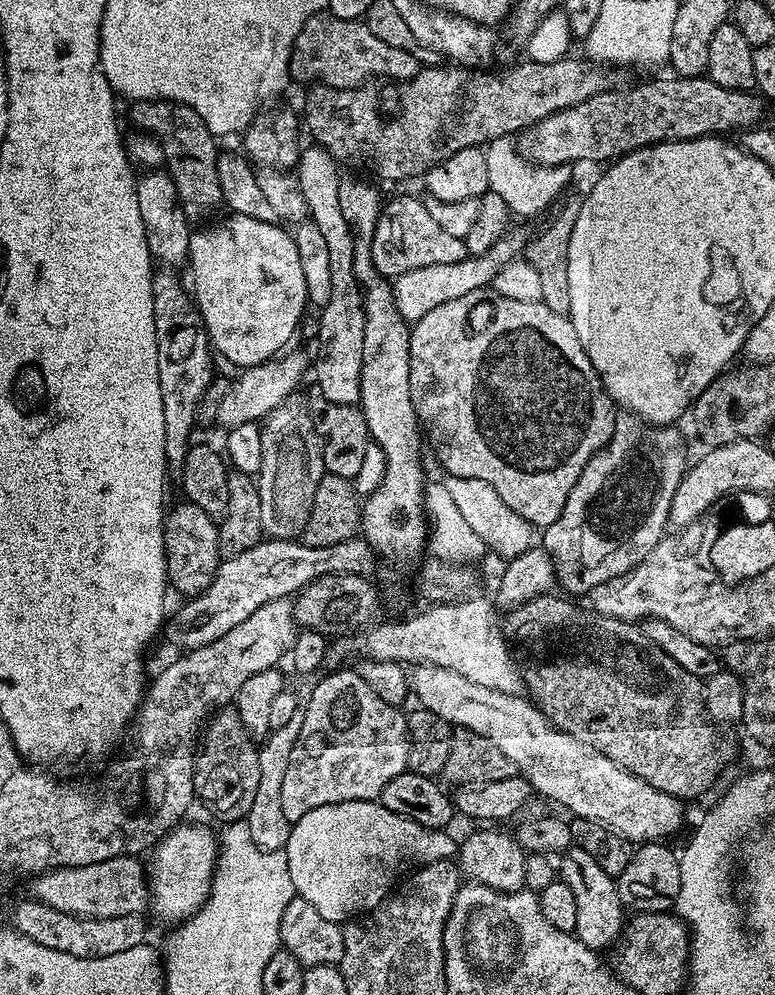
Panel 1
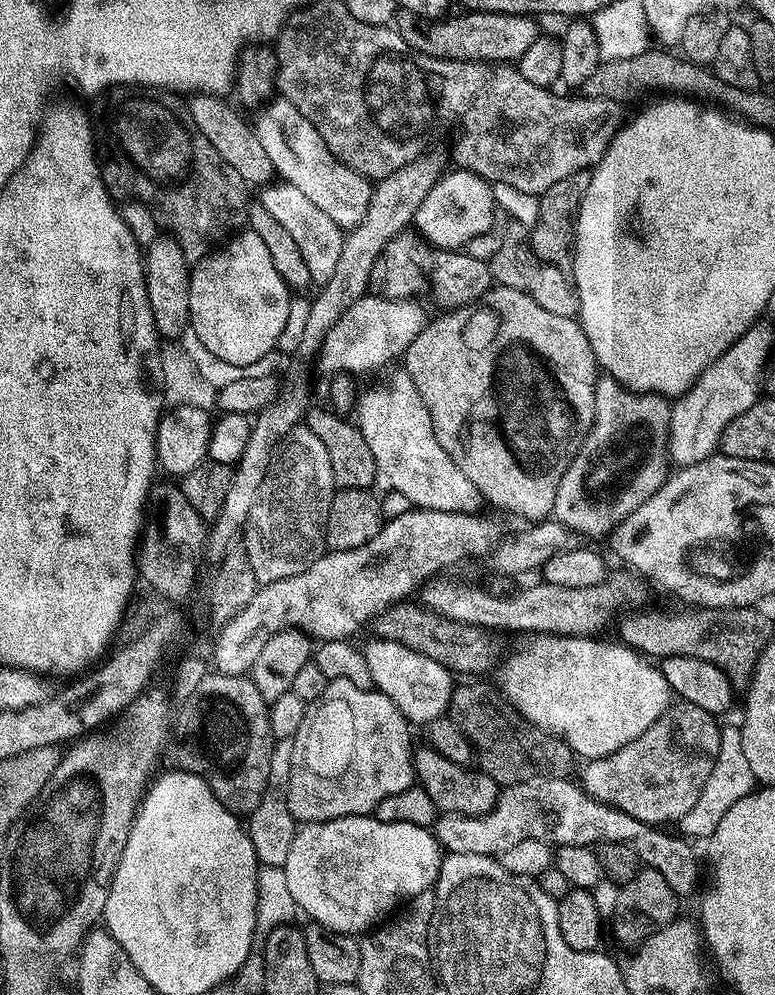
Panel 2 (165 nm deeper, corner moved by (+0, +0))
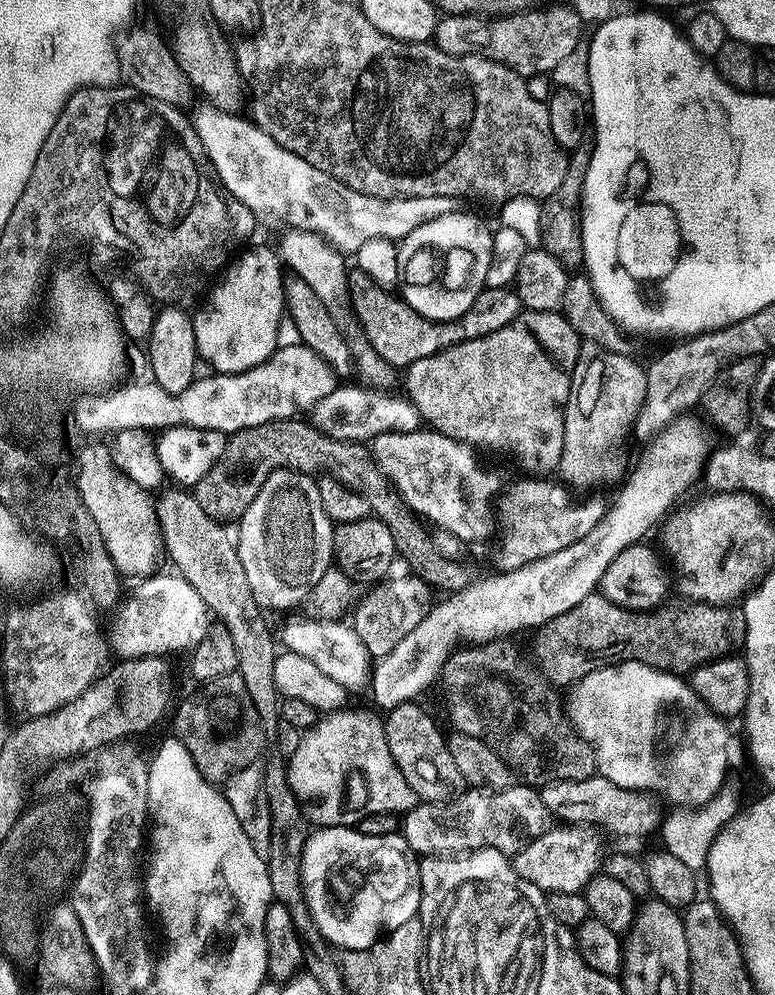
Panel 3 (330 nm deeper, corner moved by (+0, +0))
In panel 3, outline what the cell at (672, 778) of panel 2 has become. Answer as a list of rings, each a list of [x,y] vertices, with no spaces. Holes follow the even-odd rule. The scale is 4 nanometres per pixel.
[[[599,774],[590,780],[555,781],[543,789],[542,795],[548,806],[548,811],[559,821],[567,822],[572,826],[597,826],[596,824],[601,824],[616,836],[640,836],[644,832],[644,828],[640,824],[655,824],[656,826],[662,820],[661,814],[659,815],[654,809],[648,808],[653,800],[649,793],[620,788]]]

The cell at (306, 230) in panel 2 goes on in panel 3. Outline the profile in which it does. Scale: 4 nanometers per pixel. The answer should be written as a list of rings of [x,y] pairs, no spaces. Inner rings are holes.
[[[204,106],[194,118],[194,127],[216,179],[233,200],[242,202],[254,213],[261,225],[276,228],[285,224],[288,230],[311,232],[337,252],[355,254],[370,238],[384,236],[399,242],[410,234],[410,230],[418,230],[418,226],[453,211],[454,200],[450,196],[406,196],[383,200],[362,194],[310,166],[310,162],[274,142],[272,135],[259,124],[242,117]]]

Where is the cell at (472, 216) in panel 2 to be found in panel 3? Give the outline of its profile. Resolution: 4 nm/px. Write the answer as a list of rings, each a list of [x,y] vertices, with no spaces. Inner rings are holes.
[[[453,210],[442,214],[438,218],[434,218],[430,222],[426,222],[422,226],[418,226],[418,230],[410,230],[410,234],[405,236],[403,240],[399,241],[398,248],[403,253],[403,267],[399,269],[399,279],[403,281],[404,293],[402,293],[402,299],[410,307],[417,312],[420,318],[423,318],[428,322],[456,322],[459,321],[461,316],[465,316],[470,310],[470,306],[478,298],[478,294],[483,292],[486,285],[484,279],[486,278],[486,270],[490,270],[490,262],[492,261],[492,234],[493,229],[487,228],[482,221],[476,216],[471,216],[468,212],[459,212],[459,210]]]

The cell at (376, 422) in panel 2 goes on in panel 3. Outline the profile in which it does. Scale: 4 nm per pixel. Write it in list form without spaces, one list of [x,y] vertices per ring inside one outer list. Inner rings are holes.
[[[292,230],[287,235],[288,237],[281,242],[280,248],[278,247],[281,261],[287,267],[289,264],[292,267],[289,268],[291,273],[302,278],[302,282],[306,282],[306,286],[310,286],[310,290],[314,290],[314,294],[318,294],[322,306],[326,306],[326,310],[330,310],[330,318],[334,318],[334,322],[340,327],[340,332],[344,335],[353,357],[360,359],[361,356],[364,360],[373,359],[372,344],[364,336],[360,323],[352,311],[352,305],[349,303],[350,268],[344,265],[345,257],[336,249],[328,247],[323,240],[313,236],[311,232]]]

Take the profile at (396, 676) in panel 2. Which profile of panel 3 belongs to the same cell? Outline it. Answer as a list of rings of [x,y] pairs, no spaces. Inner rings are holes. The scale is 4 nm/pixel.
[[[302,616],[302,619],[290,623],[285,628],[282,638],[287,651],[310,659],[320,673],[334,679],[334,682],[338,682],[349,692],[355,692],[363,684],[365,687],[372,668],[372,660],[353,625],[344,623],[342,620],[313,620],[311,617]]]

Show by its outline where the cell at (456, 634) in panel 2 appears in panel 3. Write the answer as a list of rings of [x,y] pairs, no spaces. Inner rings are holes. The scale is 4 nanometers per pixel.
[[[599,591],[590,593],[578,606],[566,610],[566,614],[558,614],[550,622],[546,622],[535,633],[536,641],[532,644],[535,667],[541,676],[553,686],[560,684],[575,685],[586,674],[604,668],[608,664],[620,664],[623,660],[637,660],[649,664],[663,672],[677,674],[691,673],[709,660],[719,660],[741,647],[746,634],[744,613],[739,607],[722,604],[706,604],[703,602],[680,602],[684,604],[665,603],[655,610],[633,612],[620,604],[610,602]]]

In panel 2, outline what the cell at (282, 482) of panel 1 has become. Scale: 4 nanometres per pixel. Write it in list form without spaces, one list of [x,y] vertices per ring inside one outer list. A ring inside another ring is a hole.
[[[297,426],[287,432],[276,445],[276,453],[272,455],[262,490],[258,490],[258,498],[250,510],[242,533],[242,551],[250,562],[257,585],[273,584],[282,578],[302,574],[302,570],[309,568],[319,556],[324,555],[328,539],[328,515],[332,497],[337,491],[330,454],[326,454],[322,438],[318,438],[318,434],[307,426]]]

